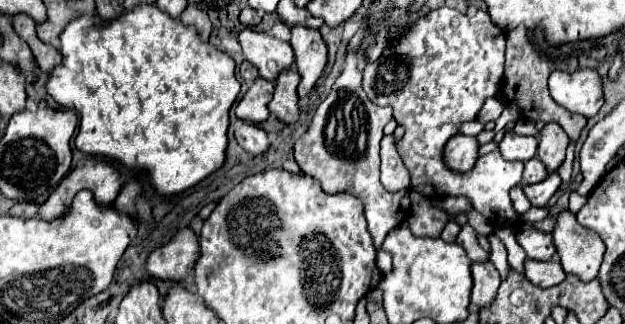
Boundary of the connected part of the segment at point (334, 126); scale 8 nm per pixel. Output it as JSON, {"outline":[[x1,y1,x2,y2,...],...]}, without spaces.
{"outline":[[363,22,347,48,345,70,333,84,329,96,319,104,309,130,295,142,295,160,299,168,321,182,321,188,329,194,353,194,361,200,369,234,379,248,383,238,409,214,409,190,399,194,387,192,379,182,379,142,383,138,383,126,393,118,391,108,375,106,361,88,361,68,355,60,355,48,363,44]]}

